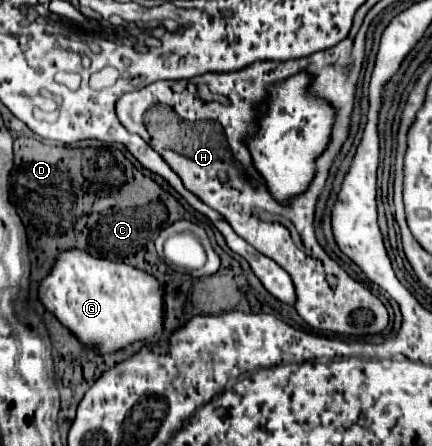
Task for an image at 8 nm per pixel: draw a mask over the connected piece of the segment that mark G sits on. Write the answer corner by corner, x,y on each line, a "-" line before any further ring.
70,249
60,253
54,269
40,285
40,301
46,305
46,309
52,311
58,317
58,321
64,327
68,327
82,343
96,345
96,351
100,353
118,351
134,341
156,343
164,321
162,299
164,299
164,291
152,275
124,263
112,263
106,259
92,257
80,249

